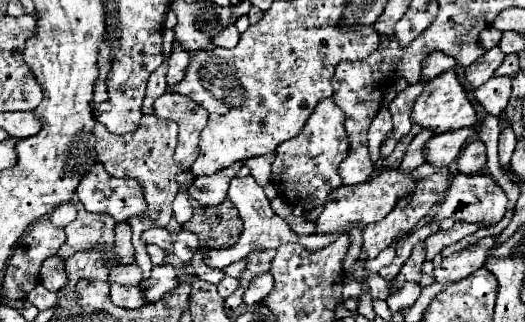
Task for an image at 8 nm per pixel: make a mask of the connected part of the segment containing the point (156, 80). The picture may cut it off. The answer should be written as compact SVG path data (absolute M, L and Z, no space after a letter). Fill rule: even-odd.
M168 57L164 59L164 63L150 75L148 79L148 87L146 87L146 97L144 97L144 107L142 111L146 115L154 113L154 101L156 97L160 97L162 93L166 93L168 85L166 85L166 69L168 69Z

